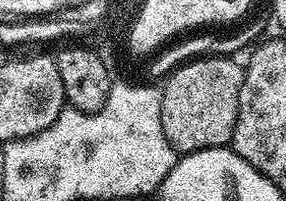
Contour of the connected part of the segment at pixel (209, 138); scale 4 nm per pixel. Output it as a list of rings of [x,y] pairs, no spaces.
[[[205,55],[178,65],[164,78],[160,86],[163,135],[167,135],[167,143],[171,143],[178,155],[204,149],[220,149],[232,142],[235,119],[239,115],[239,87],[243,87],[245,78],[244,68],[240,64],[237,66],[235,61],[232,56]]]

